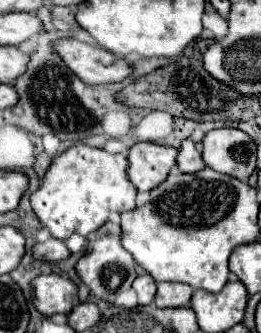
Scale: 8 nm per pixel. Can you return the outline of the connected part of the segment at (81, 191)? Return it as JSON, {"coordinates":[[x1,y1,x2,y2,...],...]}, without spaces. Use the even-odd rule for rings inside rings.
{"coordinates":[[76,145,56,155,30,203,42,225,54,239,66,241,74,231,86,237,108,221,110,211,124,213,136,207,134,185,126,179,126,155,112,155,104,149]]}

